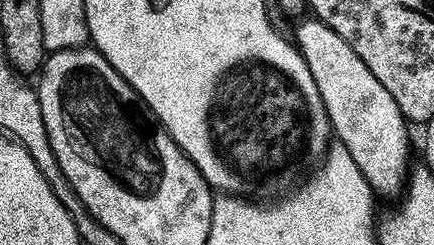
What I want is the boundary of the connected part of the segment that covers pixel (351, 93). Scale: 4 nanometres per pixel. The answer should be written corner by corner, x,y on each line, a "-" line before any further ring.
308,18
297,28
295,43
305,55
311,78
319,86
323,106
329,115
332,135
340,144
347,146
355,166
367,178
378,197
402,195
411,171
409,164
409,132
404,114
399,110
395,98
387,94
383,82
367,70
363,58
331,30
316,18

